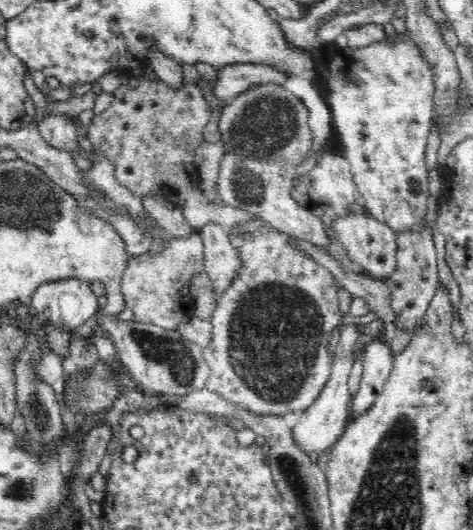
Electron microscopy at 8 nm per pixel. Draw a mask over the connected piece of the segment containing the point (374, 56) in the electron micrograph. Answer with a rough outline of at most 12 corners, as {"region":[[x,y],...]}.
{"region":[[407,30],[327,50],[360,201],[395,235],[427,213],[434,74]]}

